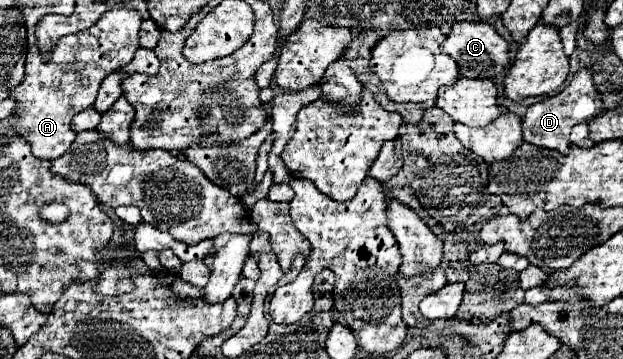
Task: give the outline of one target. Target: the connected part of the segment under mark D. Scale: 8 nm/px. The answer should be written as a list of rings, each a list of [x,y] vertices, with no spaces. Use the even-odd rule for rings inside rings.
[[[580,69],[572,77],[570,85],[564,91],[560,91],[558,95],[546,97],[544,101],[538,101],[538,103],[528,107],[528,111],[526,111],[524,119],[522,119],[524,141],[532,143],[532,145],[538,145],[538,147],[556,149],[562,155],[566,155],[568,149],[570,149],[570,129],[576,123],[590,121],[600,113],[602,113],[602,99],[600,99],[600,93],[594,87],[592,73],[588,69]]]

